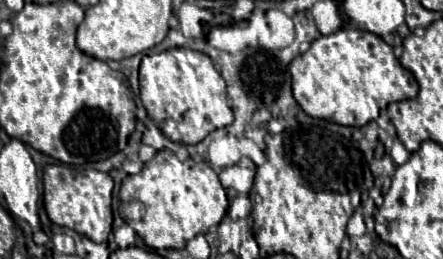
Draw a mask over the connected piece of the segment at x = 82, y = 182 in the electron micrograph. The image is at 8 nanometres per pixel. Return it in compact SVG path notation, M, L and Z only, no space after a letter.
M48 165L44 169L43 206L52 223L70 227L76 233L92 239L94 243L102 243L108 239L112 231L112 187L114 181L108 173L86 169L76 171L68 165Z

